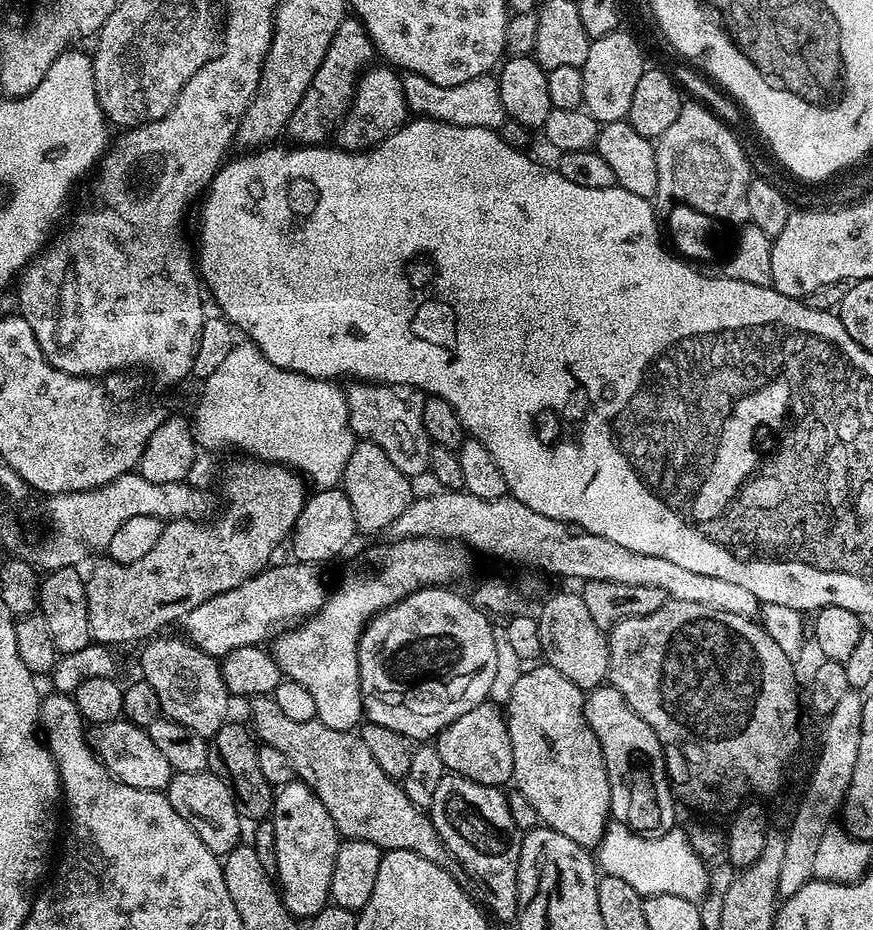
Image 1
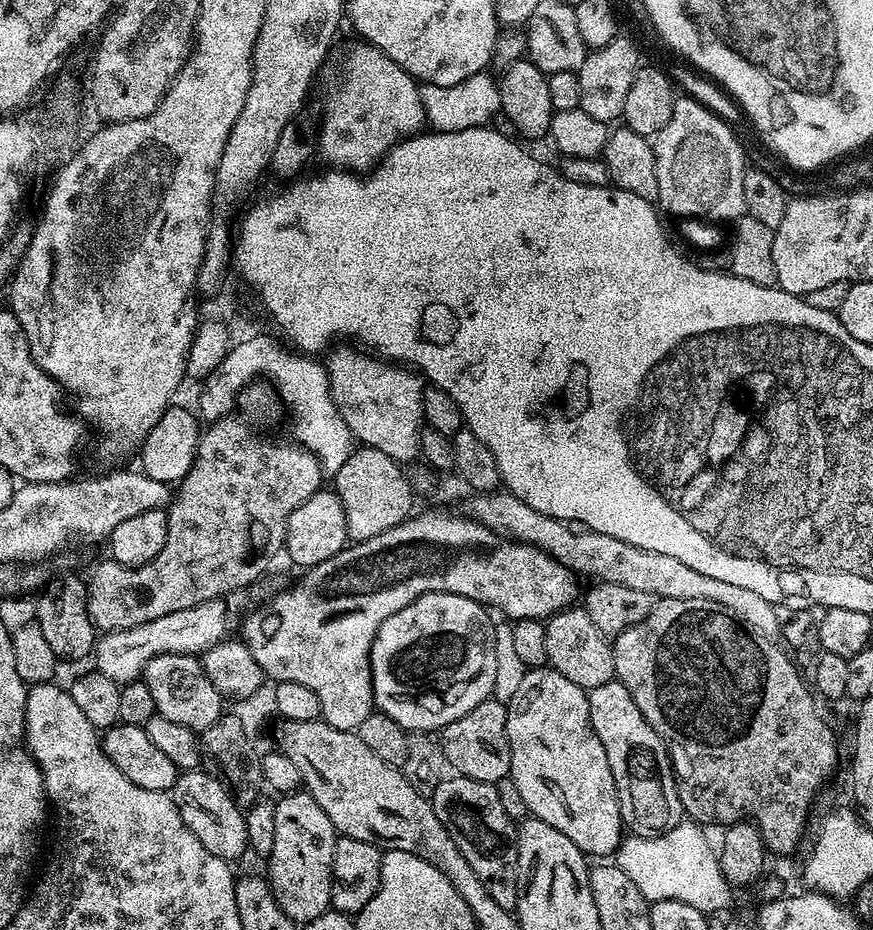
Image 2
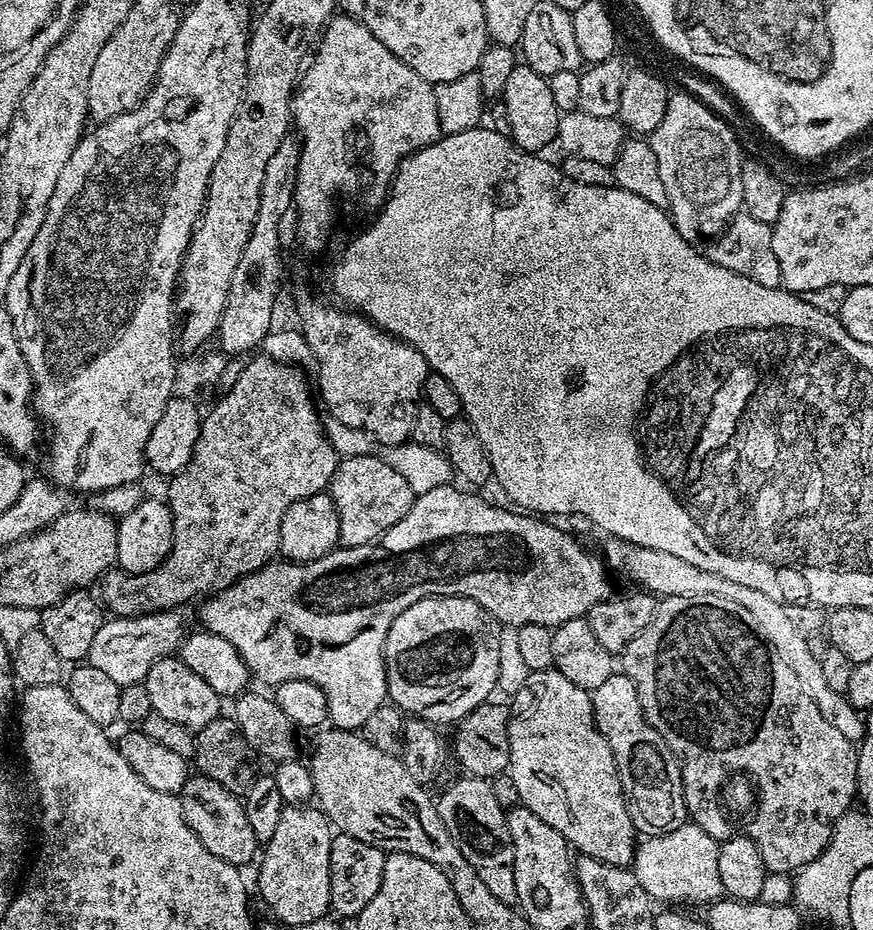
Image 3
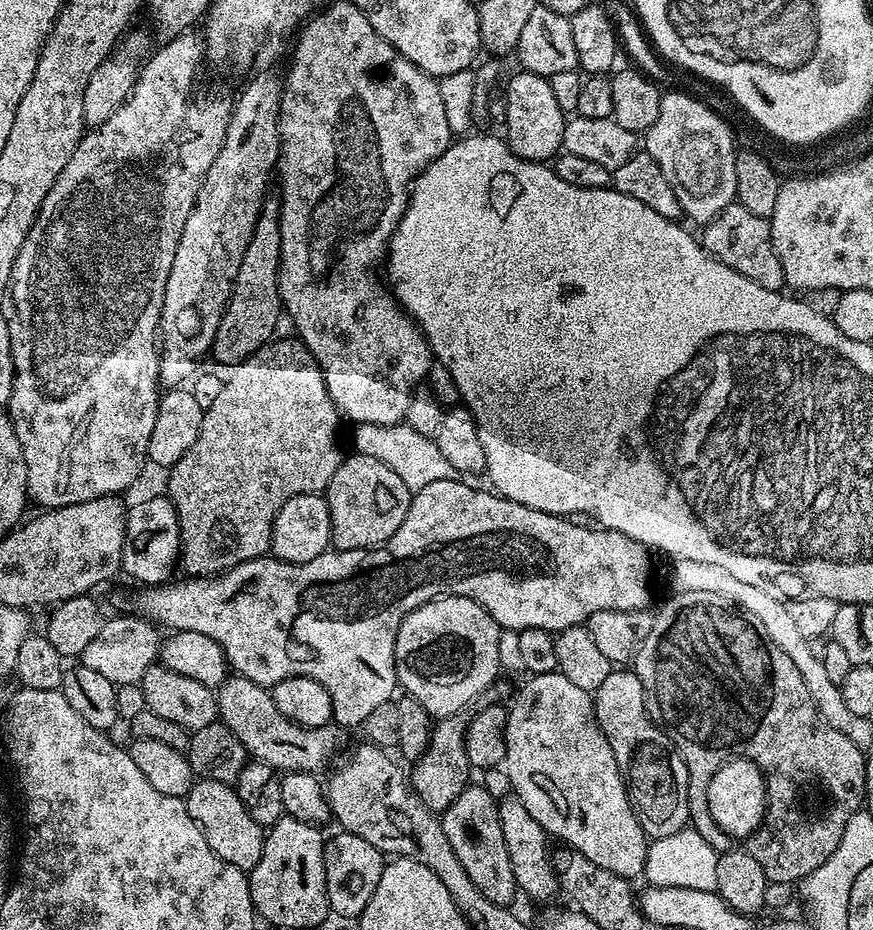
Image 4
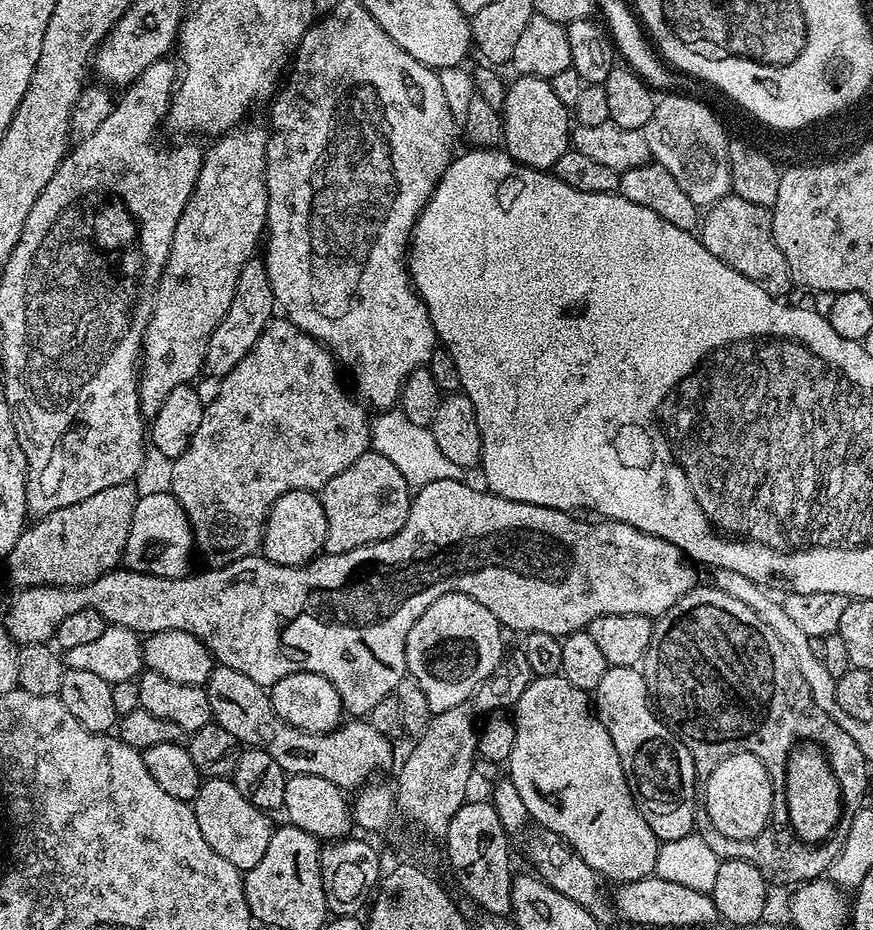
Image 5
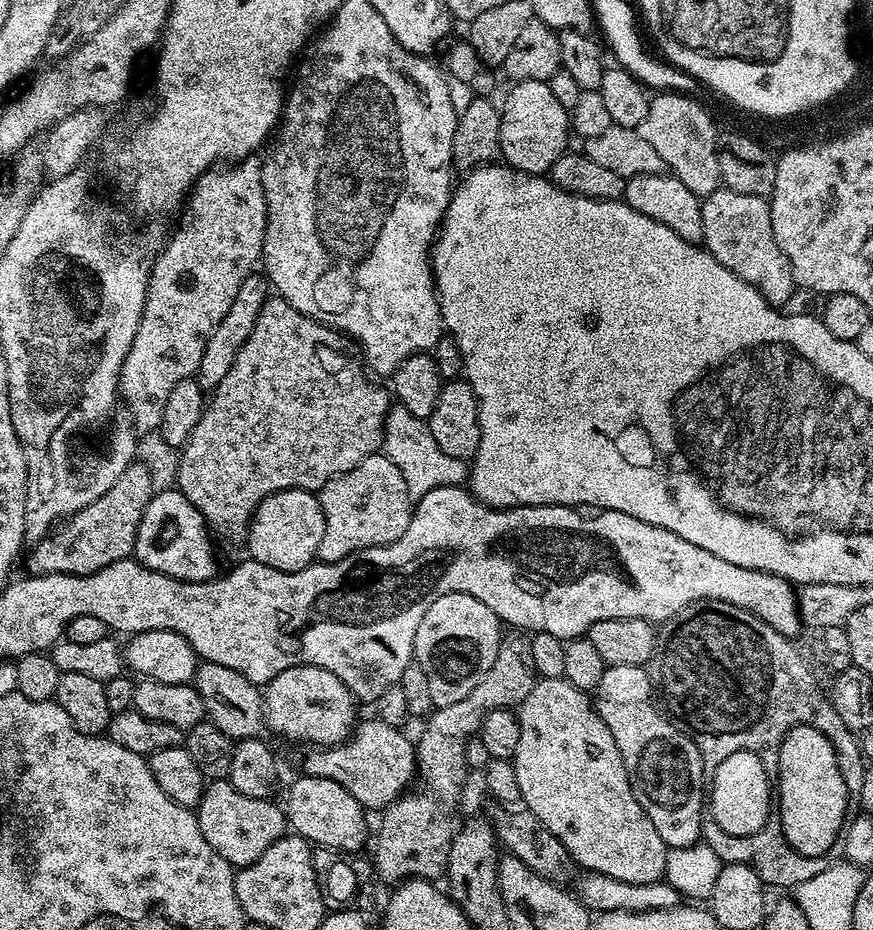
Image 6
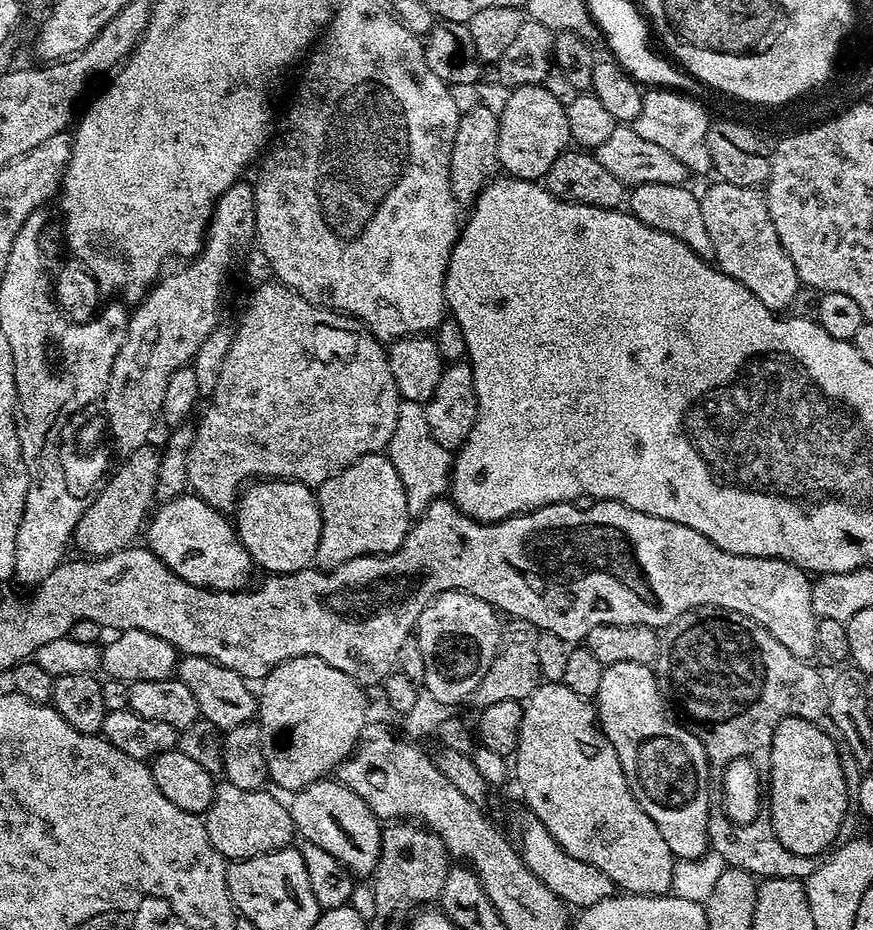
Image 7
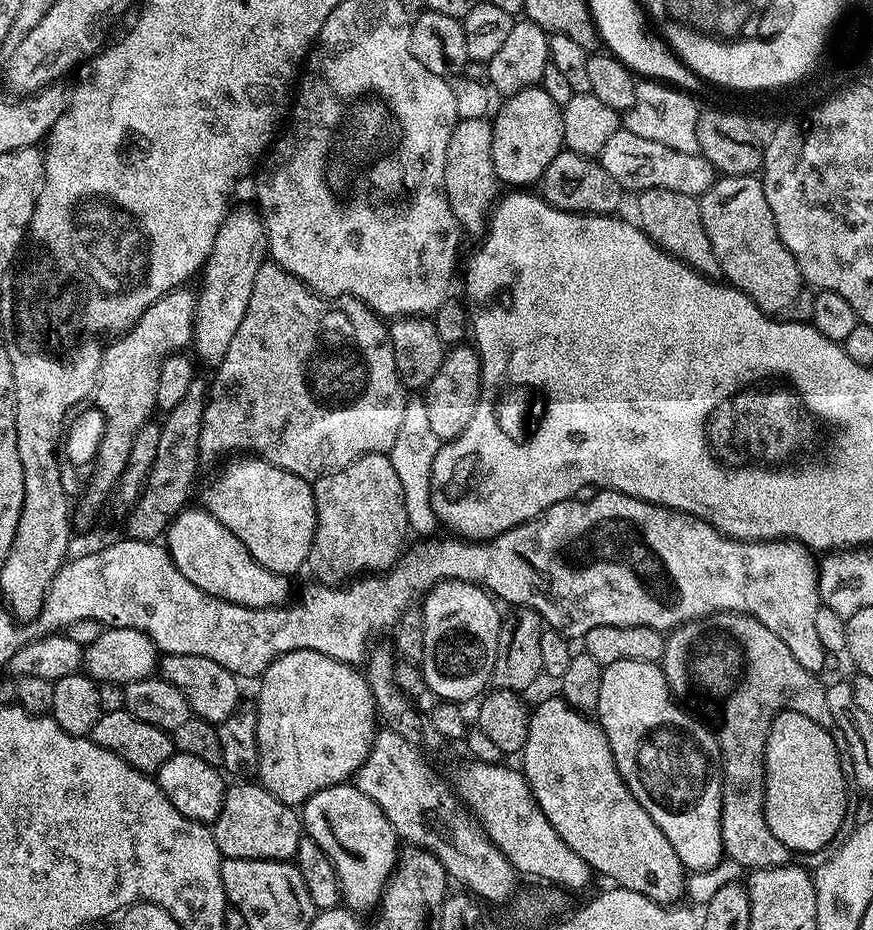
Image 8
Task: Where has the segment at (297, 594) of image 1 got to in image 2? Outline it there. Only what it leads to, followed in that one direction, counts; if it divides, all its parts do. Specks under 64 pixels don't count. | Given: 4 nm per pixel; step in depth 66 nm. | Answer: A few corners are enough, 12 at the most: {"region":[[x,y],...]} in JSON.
{"region":[[223,599],[103,633],[95,671],[143,677],[158,654],[202,654],[229,635]]}

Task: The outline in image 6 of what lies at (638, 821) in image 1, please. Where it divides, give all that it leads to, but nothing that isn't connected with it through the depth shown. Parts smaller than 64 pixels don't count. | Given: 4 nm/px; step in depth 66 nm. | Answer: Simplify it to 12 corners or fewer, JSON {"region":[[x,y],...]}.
{"region":[[641,666],[594,690],[669,848],[701,839],[706,765]]}

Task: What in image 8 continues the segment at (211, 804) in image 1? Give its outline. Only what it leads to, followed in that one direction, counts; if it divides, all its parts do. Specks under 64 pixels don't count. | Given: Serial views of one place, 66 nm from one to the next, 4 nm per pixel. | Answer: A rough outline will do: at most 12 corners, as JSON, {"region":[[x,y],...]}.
{"region":[[259,782],[224,793],[221,857],[291,861],[302,816]]}

